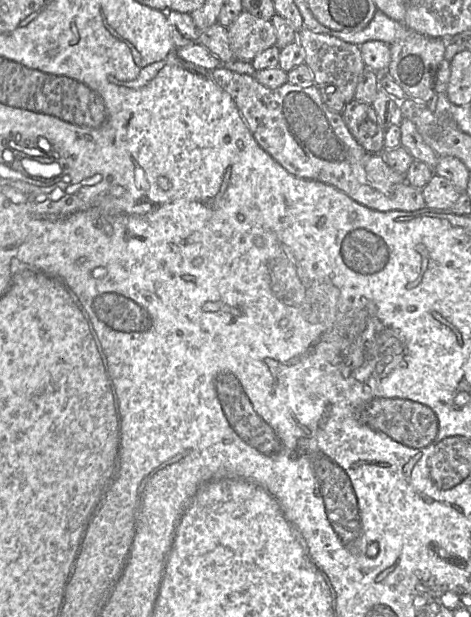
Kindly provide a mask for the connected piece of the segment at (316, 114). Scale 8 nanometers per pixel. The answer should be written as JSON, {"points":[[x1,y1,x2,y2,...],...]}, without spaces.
{"points":[[223,66,214,69,212,77,215,83,231,96,259,146,290,174,332,185,357,203,381,212,417,211,427,208,422,190,407,182,390,187,387,191,379,191,368,183,365,161,369,153,355,140,341,113,332,112,326,106,317,85,298,86,286,82,278,88,267,88,259,83,254,75,236,73]]}

